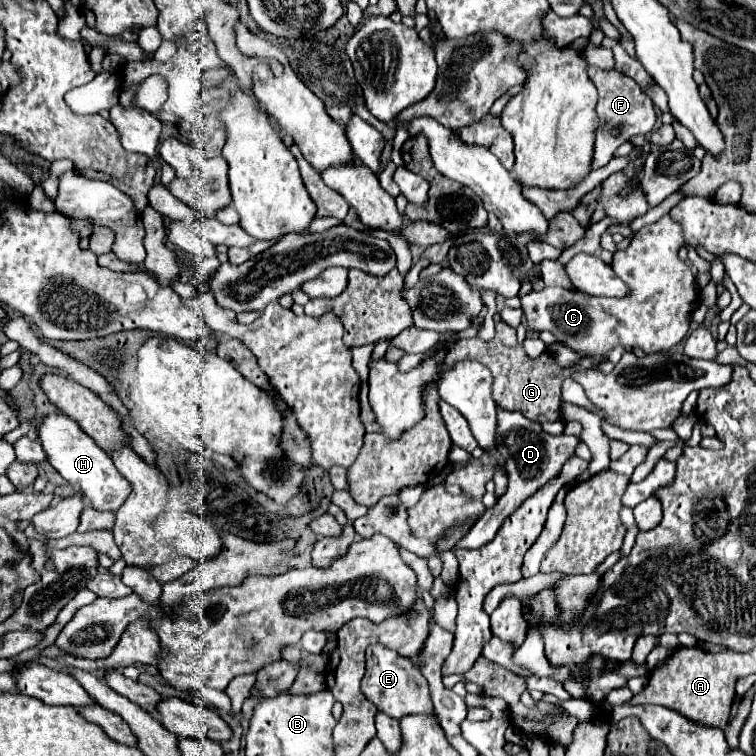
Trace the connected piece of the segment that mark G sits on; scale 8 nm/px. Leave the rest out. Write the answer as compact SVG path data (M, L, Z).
M499 309L493 315L495 319L495 337L491 341L481 341L479 337L473 339L461 339L457 343L453 343L453 347L447 351L445 357L445 365L455 365L457 361L481 361L485 367L489 367L489 371L495 377L495 403L505 409L505 411L519 411L523 413L527 419L537 421L539 415L545 415L549 421L561 421L561 385L565 379L571 377L572 373L579 370L597 369L597 365L593 365L593 361L585 361L579 359L579 363L571 369L571 367L561 367L557 365L557 359L551 353L543 353L537 359L527 357L523 345L517 343L515 337L515 329L509 327L505 321L501 321L499 317Z

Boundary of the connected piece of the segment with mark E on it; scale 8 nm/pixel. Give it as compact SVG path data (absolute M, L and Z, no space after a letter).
M375 643L367 649L367 673L361 687L365 697L373 701L377 709L387 713L389 717L401 719L405 715L433 715L429 685L423 673L409 659L397 655L381 643Z

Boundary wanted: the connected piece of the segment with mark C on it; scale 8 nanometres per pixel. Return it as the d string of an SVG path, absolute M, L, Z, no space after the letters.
M663 215L657 223L645 225L637 231L635 239L625 251L617 251L613 257L613 271L629 287L631 295L621 299L589 297L581 291L567 291L559 287L545 287L521 297L521 309L529 329L547 329L559 343L577 351L589 353L595 363L605 361L605 353L621 345L631 349L639 345L645 353L669 351L681 343L689 331L689 315L697 307L697 291L693 287L693 273L689 265L679 259L679 249L687 241L681 237L681 225L669 215Z

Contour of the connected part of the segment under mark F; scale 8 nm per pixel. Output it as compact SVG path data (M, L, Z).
M587 67L587 73L591 81L595 81L595 87L599 89L599 103L597 103L597 115L601 119L601 127L597 129L597 141L595 141L595 157L593 157L593 169L603 167L615 153L619 145L629 141L633 135L647 135L655 127L655 109L651 99L641 91L641 87L627 75L619 73L617 69L599 69L599 67Z

